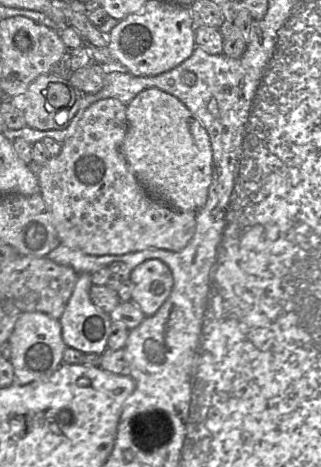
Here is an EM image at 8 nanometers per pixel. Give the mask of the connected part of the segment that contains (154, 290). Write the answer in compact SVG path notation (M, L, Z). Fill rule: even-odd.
M158 259L146 260L132 269L130 279L133 283L131 301L145 316L155 314L173 288L170 268Z

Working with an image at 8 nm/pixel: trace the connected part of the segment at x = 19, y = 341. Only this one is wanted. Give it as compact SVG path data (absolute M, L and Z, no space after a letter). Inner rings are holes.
M21 312L8 342L11 345L10 362L14 369L15 383L27 385L51 376L61 364L67 345L62 339L59 319L41 312Z

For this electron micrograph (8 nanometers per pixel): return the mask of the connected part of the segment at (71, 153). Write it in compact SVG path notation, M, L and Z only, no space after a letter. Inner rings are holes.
M114 98L91 104L73 135L62 143L60 153L41 167L37 175L39 192L51 213L60 243L68 248L93 256L122 255L148 248L180 251L195 233L197 211L176 210L148 194L139 184L121 152L128 130L126 108Z

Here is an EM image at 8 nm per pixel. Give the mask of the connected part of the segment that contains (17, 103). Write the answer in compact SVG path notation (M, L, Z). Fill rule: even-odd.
M52 73L42 74L26 90L10 98L13 106L22 112L27 127L39 131L62 129L65 127L65 124L59 125L55 123L56 120L61 118L62 109L52 107L47 101L47 91L50 83L62 83L72 92L68 103L68 106L72 106L68 121L78 112L85 93L75 88L68 78L58 77Z

